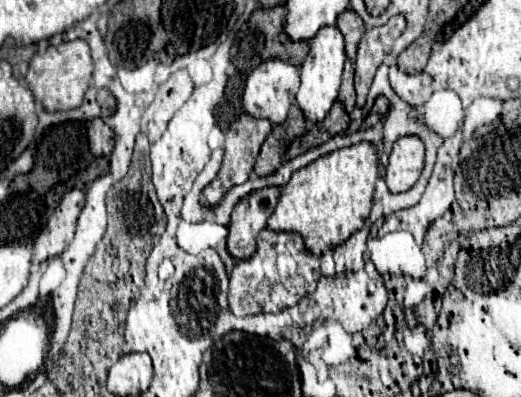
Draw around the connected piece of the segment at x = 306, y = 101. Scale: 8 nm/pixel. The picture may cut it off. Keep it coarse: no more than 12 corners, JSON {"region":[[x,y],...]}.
{"region":[[336,26],[310,40],[296,102],[322,122],[338,98],[344,38]]}

